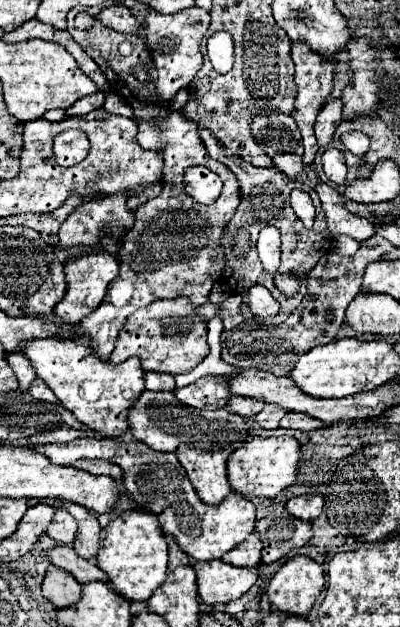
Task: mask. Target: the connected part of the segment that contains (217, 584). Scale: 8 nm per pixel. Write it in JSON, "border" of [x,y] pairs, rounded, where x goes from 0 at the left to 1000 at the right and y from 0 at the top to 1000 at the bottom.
{"border":[[[515,893],[485,900],[495,919],[495,947],[505,963],[545,967],[595,957],[625,941],[645,922],[645,909],[610,909],[555,893]]]}

